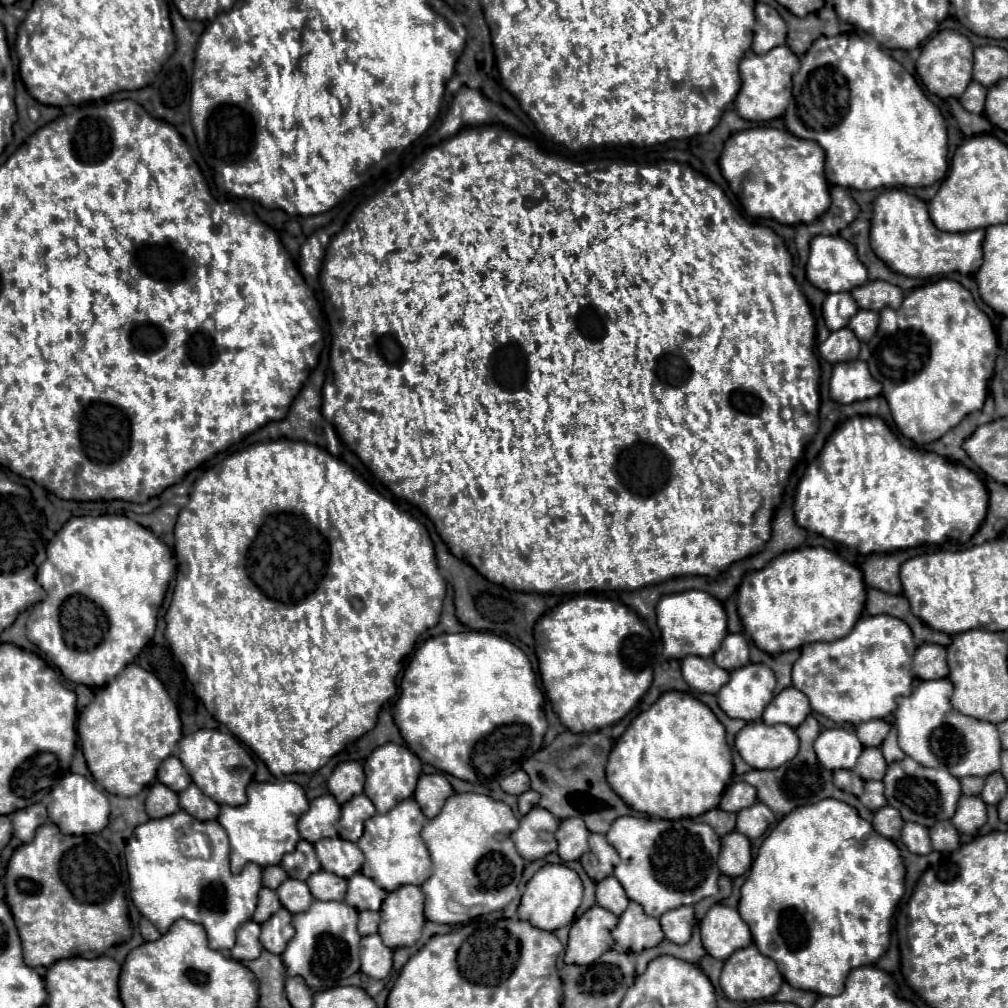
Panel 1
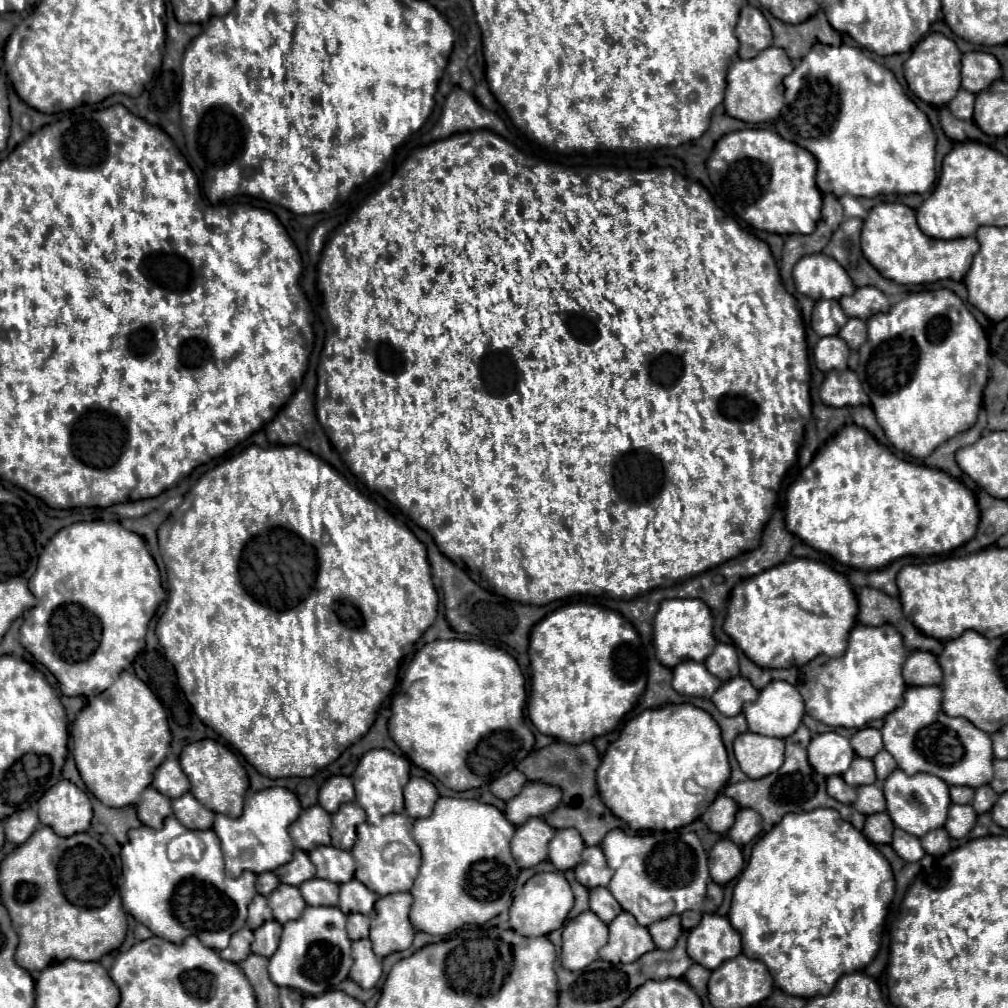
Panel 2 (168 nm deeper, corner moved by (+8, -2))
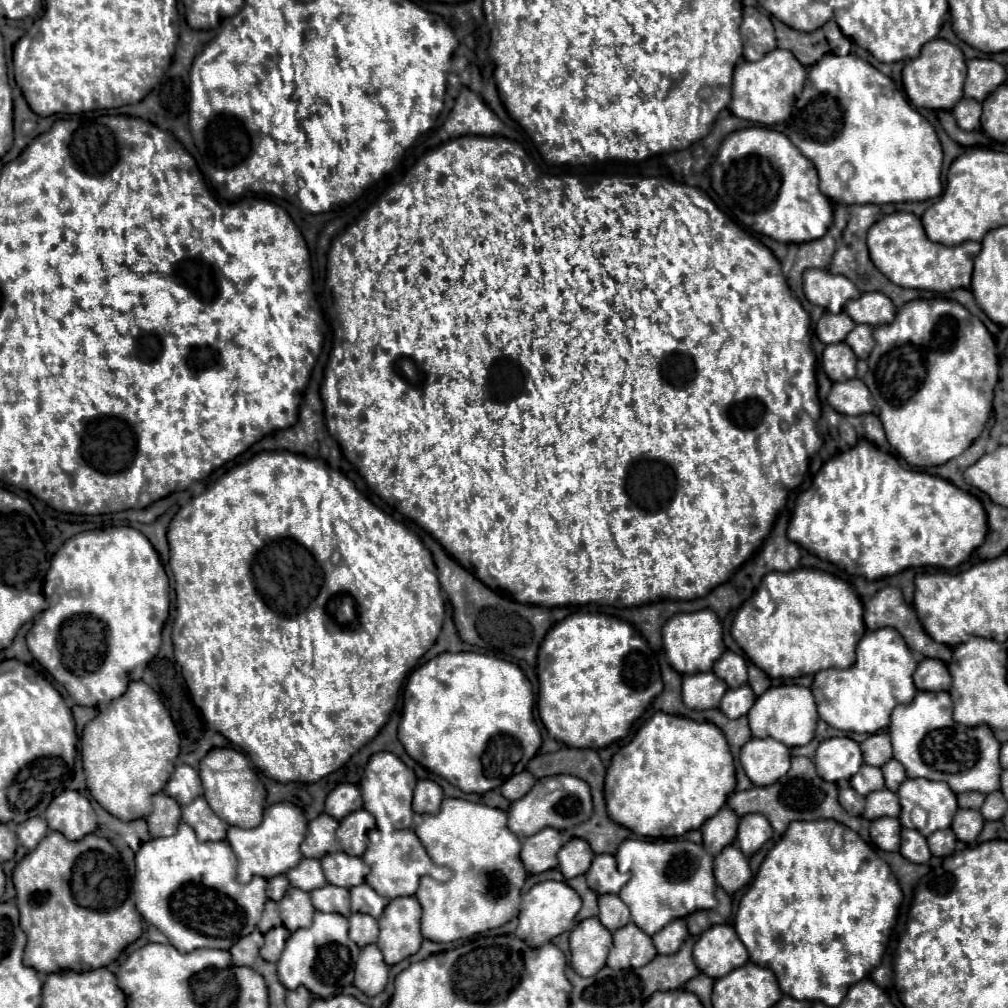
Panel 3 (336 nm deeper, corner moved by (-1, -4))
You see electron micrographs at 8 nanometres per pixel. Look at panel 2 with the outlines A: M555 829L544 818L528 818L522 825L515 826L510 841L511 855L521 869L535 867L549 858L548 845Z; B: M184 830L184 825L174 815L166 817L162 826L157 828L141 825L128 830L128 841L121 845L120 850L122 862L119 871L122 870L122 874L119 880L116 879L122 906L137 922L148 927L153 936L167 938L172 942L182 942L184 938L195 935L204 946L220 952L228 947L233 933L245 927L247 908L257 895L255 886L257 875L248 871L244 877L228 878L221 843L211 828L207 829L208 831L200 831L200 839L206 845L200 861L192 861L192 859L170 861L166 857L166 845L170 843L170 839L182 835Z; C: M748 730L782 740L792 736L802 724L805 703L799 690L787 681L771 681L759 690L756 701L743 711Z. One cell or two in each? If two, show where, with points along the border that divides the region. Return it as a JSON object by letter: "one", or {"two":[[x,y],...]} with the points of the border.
{"A":"one","B":"one","C":"one"}

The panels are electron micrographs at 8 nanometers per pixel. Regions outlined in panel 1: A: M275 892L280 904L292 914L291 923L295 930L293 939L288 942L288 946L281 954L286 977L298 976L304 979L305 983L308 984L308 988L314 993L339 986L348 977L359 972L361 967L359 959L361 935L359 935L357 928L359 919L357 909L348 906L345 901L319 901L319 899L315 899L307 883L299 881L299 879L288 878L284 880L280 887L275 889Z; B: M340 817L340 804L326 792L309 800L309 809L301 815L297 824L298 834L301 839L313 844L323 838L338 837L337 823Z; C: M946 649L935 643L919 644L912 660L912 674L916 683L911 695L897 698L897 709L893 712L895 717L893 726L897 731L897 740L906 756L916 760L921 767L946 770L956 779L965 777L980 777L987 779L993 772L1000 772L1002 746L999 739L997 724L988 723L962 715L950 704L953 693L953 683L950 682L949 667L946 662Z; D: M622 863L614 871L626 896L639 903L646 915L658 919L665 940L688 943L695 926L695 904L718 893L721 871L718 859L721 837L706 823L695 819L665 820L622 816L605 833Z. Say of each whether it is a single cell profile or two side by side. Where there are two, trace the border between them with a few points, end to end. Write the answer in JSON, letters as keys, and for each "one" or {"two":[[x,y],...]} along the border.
{"A":{"two":[[315,899],[307,911],[301,911],[292,915]]},"B":"one","C":{"two":[[947,678],[919,679],[916,681]]},"D":{"two":[[694,906],[692,904],[685,904],[671,908],[666,910],[658,919]]}}

